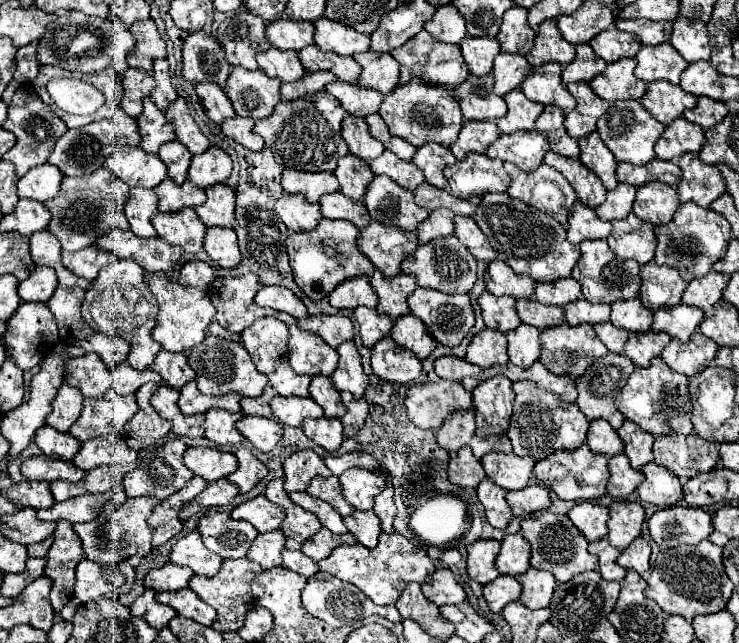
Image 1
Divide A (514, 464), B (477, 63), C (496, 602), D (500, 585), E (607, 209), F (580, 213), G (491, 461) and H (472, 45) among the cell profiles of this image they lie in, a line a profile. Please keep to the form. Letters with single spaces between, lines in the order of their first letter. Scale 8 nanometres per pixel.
A G
B H
C D
E
F

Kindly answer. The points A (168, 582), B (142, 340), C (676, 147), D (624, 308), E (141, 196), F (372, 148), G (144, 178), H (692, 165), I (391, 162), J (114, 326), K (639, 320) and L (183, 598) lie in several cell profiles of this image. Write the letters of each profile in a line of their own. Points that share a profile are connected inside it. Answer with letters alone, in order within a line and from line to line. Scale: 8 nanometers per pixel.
A
B J
C
D K
E
F
G
H
I
L

